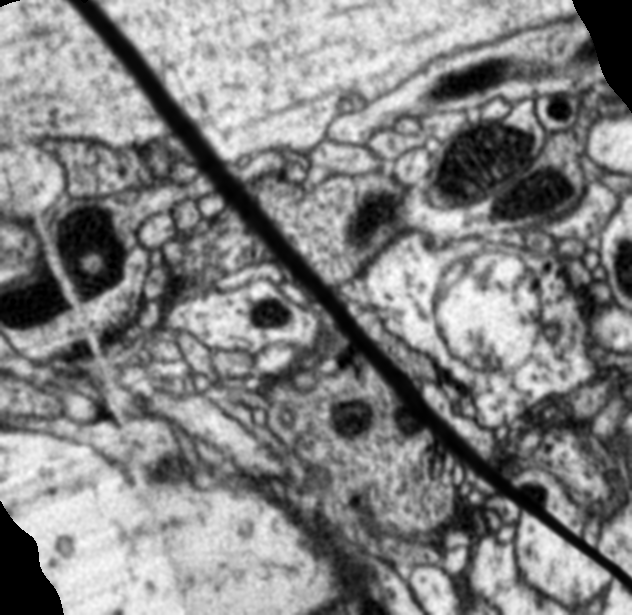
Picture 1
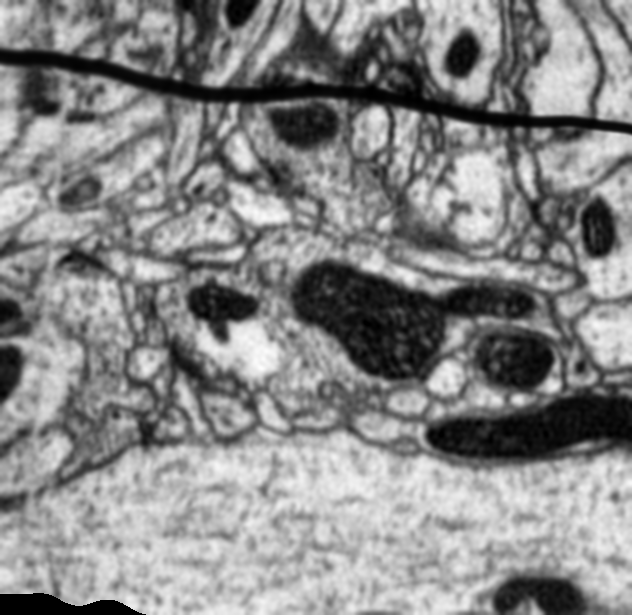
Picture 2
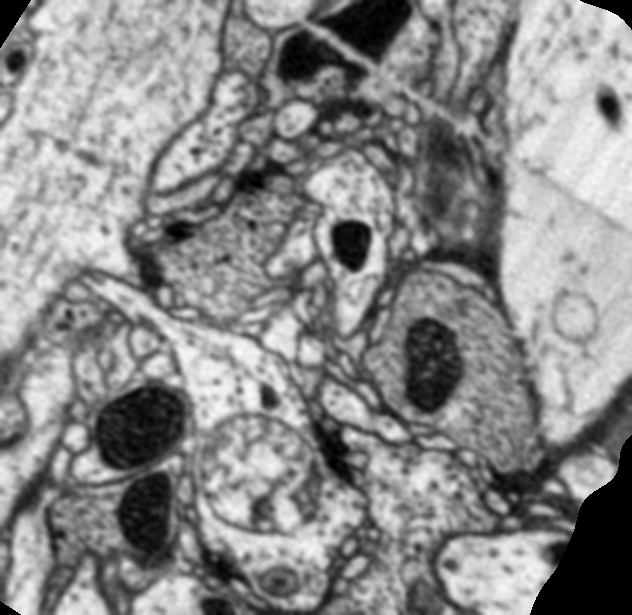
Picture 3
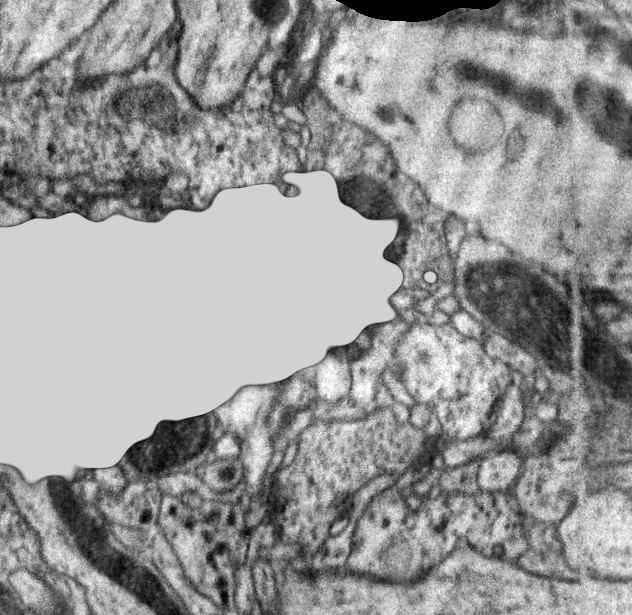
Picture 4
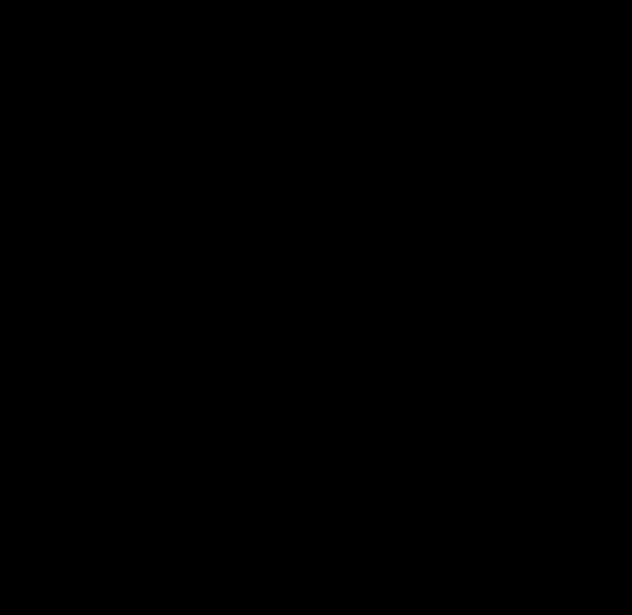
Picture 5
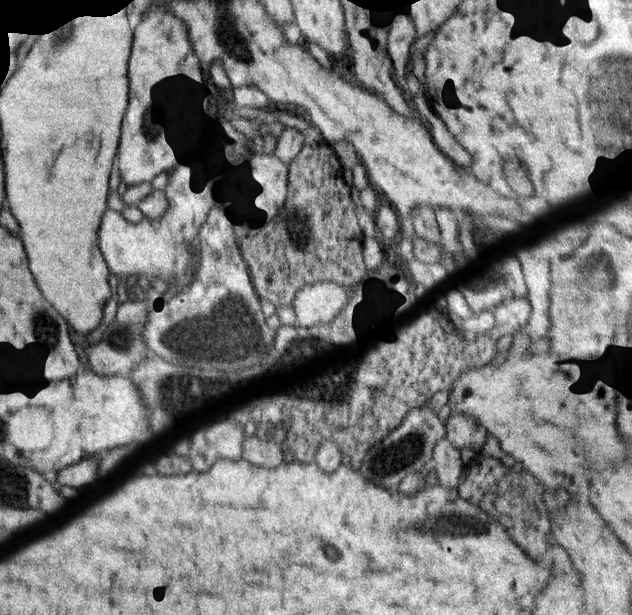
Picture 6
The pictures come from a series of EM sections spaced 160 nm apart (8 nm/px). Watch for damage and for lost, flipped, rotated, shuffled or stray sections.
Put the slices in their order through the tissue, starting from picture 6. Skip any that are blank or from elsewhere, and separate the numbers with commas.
6, 2, 1, 3, 4

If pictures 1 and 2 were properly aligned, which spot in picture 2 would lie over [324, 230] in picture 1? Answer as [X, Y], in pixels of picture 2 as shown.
[336, 335]

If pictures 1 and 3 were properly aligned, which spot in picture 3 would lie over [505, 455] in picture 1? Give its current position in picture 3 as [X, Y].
[394, 533]

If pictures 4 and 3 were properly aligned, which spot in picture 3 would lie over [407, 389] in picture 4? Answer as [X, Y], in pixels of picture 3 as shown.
[314, 232]

